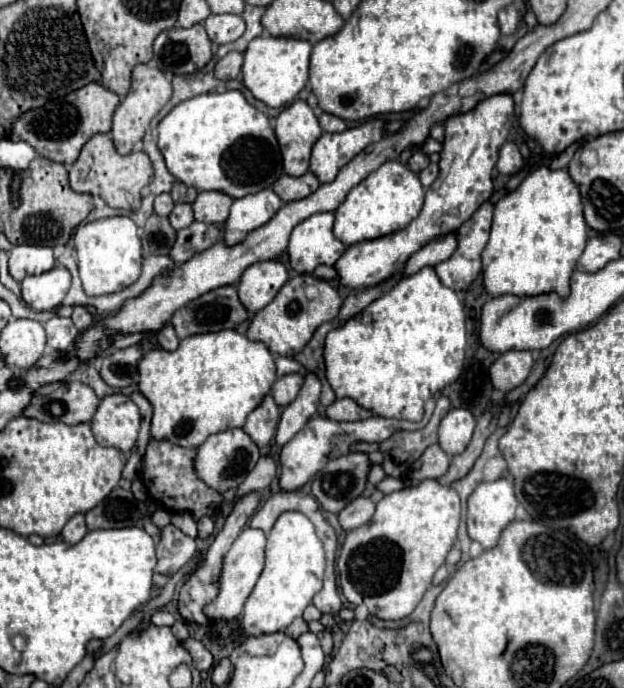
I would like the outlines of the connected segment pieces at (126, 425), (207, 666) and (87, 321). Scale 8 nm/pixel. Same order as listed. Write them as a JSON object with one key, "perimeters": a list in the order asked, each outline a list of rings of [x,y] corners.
{"perimeters":[[[[116,393],[102,399],[90,421],[92,433],[102,447],[116,447],[130,453],[140,431],[140,413],[130,397]]],[[[188,639],[184,641],[184,647],[186,651],[192,655],[192,661],[194,661],[194,667],[198,671],[210,671],[214,667],[214,659],[210,655],[210,651],[196,639]]],[[[74,305],[72,321],[74,321],[74,325],[76,325],[78,331],[84,331],[84,329],[88,329],[88,327],[94,323],[94,317],[86,311],[86,307],[82,307],[82,305]]]]}

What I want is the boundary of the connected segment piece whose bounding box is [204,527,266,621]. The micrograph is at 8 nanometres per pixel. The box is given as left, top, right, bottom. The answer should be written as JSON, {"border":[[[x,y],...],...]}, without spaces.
{"border":[[[246,527],[238,539],[234,541],[232,549],[228,551],[226,555],[226,561],[224,561],[224,571],[220,575],[220,581],[218,581],[218,587],[220,587],[220,593],[218,597],[204,609],[206,615],[212,619],[212,621],[220,621],[220,619],[234,619],[242,613],[244,609],[244,603],[250,595],[250,591],[254,589],[262,569],[264,569],[264,547],[266,547],[266,535],[264,531],[260,529],[252,529],[252,527]]]}

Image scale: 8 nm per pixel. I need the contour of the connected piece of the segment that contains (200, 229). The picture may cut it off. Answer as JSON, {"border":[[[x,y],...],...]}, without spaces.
{"border":[[[194,221],[186,229],[178,231],[178,239],[170,251],[170,257],[174,259],[174,263],[184,263],[192,255],[210,249],[220,239],[220,235],[222,235],[222,231],[216,225],[206,225],[206,223]]]}

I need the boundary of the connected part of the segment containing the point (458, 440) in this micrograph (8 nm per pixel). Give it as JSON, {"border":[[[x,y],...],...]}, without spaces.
{"border":[[[452,409],[440,421],[440,429],[438,429],[440,447],[444,449],[444,453],[448,453],[450,457],[462,453],[472,437],[474,425],[476,419],[468,409]]]}

